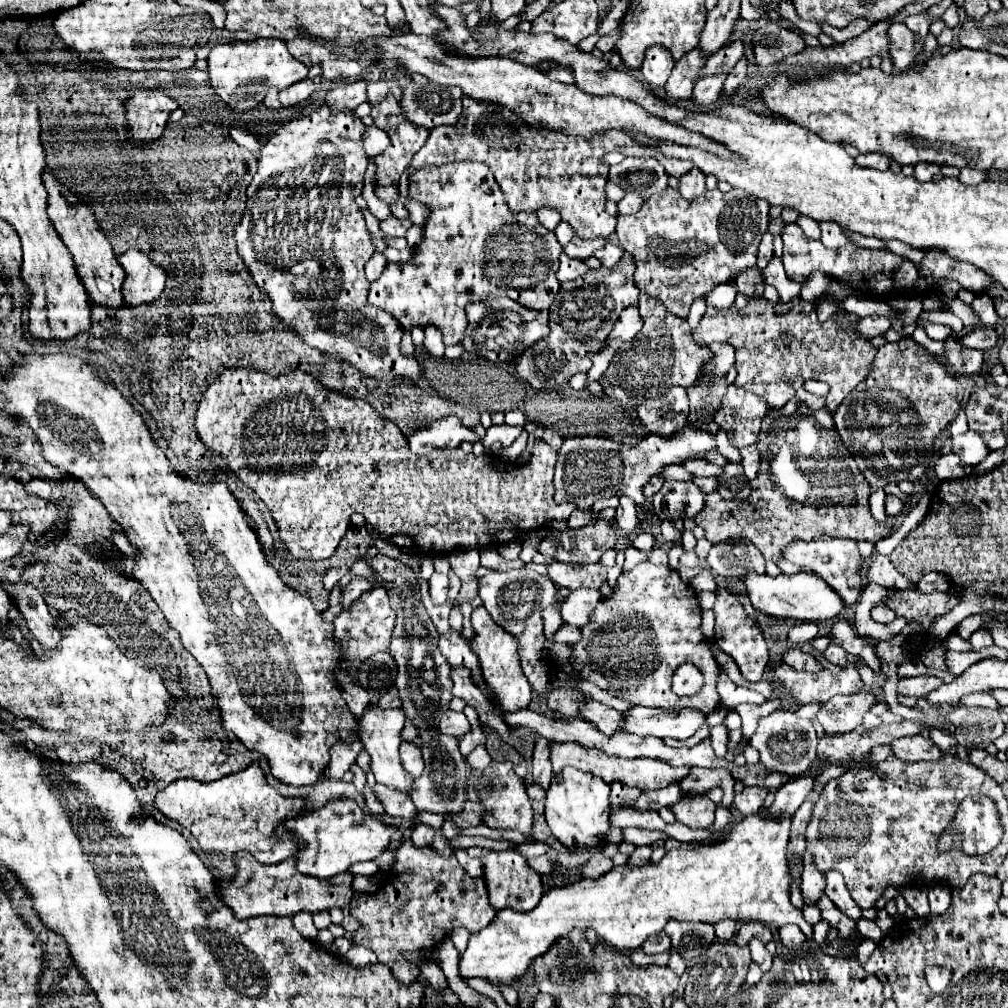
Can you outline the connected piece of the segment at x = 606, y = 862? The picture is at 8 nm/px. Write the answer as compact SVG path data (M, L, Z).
M597 853L597 855L593 855L593 857L581 867L581 875L587 877L587 879L601 877L601 875L607 873L611 867L613 867L611 859L607 859L603 853Z

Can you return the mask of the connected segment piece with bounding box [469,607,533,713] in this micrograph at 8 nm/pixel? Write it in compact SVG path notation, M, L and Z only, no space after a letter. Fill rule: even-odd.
M485 607L473 609L471 621L473 621L473 629L477 631L477 637L469 645L473 653L477 653L477 659L481 665L481 677L485 677L485 685L489 693L495 697L491 699L491 703L499 709L499 713L529 707L533 695L531 695L531 685L521 669L521 659L517 653L517 639L505 629L501 629L499 625L495 625L495 621L489 617Z

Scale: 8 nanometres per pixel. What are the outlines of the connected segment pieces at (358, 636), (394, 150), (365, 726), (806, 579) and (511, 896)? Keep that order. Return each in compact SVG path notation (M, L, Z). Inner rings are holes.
M377 587L369 593L363 593L363 597L359 601L353 603L351 611L341 611L333 625L335 625L335 635L341 639L341 653L347 653L351 667L353 669L353 677L357 682L357 665L361 661L365 661L369 655L373 655L375 651L385 651L389 649L389 641L391 641L391 631L393 631L393 609L389 607L389 597L387 591L383 587Z
M389 95L389 97L383 99L381 103L373 105L371 117L375 119L375 125L377 125L379 129L383 129L385 133L389 133L389 137L391 137L391 147L389 147L383 155L373 157L373 161L377 163L377 173L379 173L379 177L377 177L377 195L379 195L379 199L383 199L385 203L391 203L391 201L397 201L397 199L399 199L399 193L397 193L399 177L401 177L401 173L405 171L405 167L411 163L413 155L425 145L425 141L427 141L429 137L429 131L427 131L425 127L413 125L413 123L405 117L405 113L401 111L401 107L399 107L399 103L397 103L397 99L395 99L393 95Z
M369 705L365 709L365 713L363 713L363 717L357 719L357 723L361 725L359 741L363 743L363 747L371 755L371 771L373 771L377 783L393 785L393 787L399 787L399 789L407 791L405 787L411 785L413 777L409 777L409 773L405 773L405 769L401 765L401 759L399 759L401 731L405 727L405 715L403 715L403 711L401 709L381 709L377 705Z
M747 573L743 579L745 593L751 599L755 611L773 617L773 619L795 619L795 621L813 621L825 623L833 621L843 613L841 597L817 575L813 573L797 573L797 575L757 575Z
M487 851L485 855L485 883L489 891L489 901L495 909L511 907L515 911L529 911L543 897L543 881L537 871L533 871L527 859L519 851Z

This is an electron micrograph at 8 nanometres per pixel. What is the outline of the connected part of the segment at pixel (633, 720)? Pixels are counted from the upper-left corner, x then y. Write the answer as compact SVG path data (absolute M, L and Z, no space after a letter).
M633 707L623 713L623 721L627 725L627 731L633 735L687 739L705 723L705 715L693 709L661 711L653 707Z

